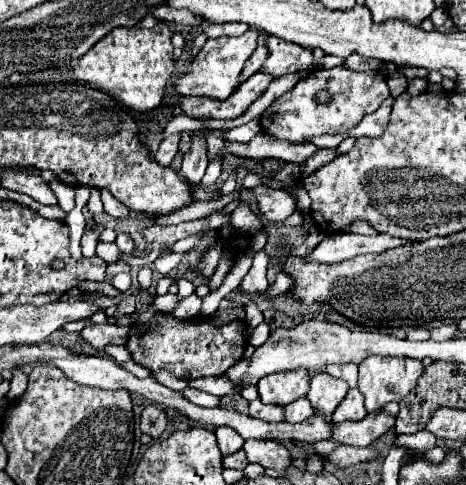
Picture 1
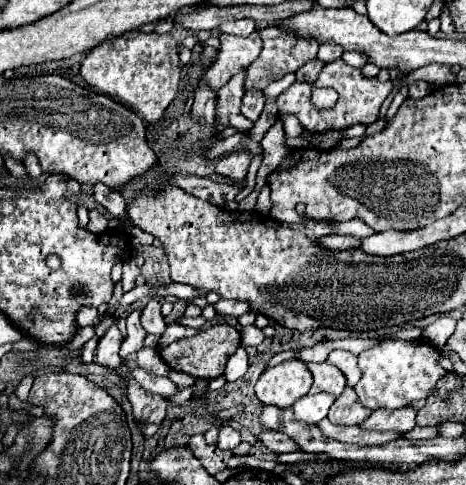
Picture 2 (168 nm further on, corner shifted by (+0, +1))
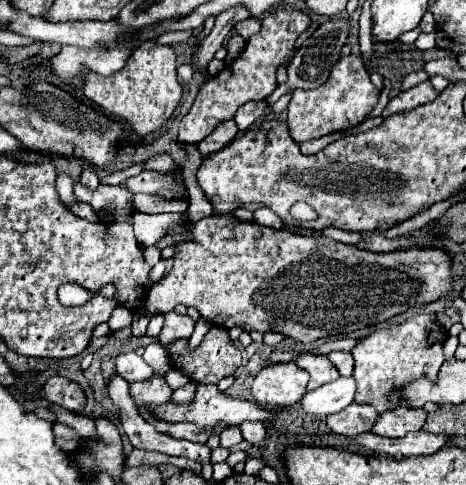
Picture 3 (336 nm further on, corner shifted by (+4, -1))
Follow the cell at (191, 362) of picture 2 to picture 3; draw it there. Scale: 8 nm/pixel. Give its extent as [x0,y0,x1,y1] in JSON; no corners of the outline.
[169,326,241,384]

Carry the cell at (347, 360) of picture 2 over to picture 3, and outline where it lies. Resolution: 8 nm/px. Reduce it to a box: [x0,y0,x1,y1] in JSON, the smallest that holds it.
[327,350,353,376]

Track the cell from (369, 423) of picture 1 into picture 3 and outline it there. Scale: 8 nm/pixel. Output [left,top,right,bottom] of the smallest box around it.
[373,408,427,438]

